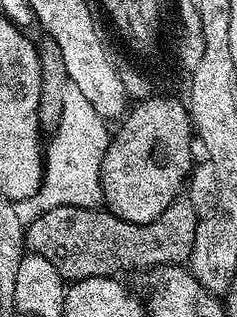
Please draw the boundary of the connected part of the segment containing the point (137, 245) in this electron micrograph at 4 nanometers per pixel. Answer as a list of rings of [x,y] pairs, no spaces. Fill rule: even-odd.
[[[186,196],[177,197],[149,224],[121,220],[106,208],[62,206],[36,215],[25,226],[26,249],[45,256],[65,280],[115,276],[120,273],[118,270],[147,270],[150,266],[162,268],[186,263],[200,220]]]

